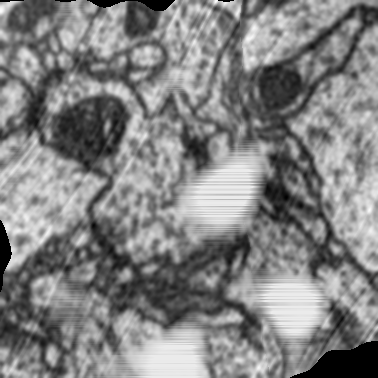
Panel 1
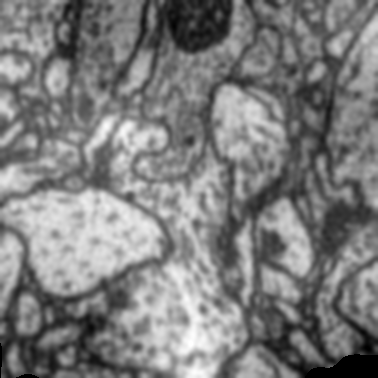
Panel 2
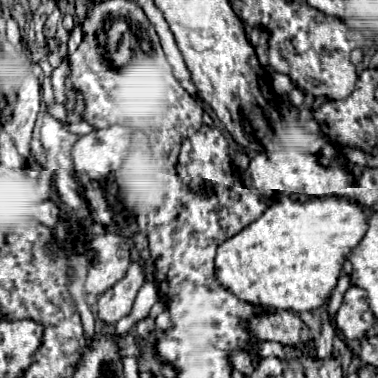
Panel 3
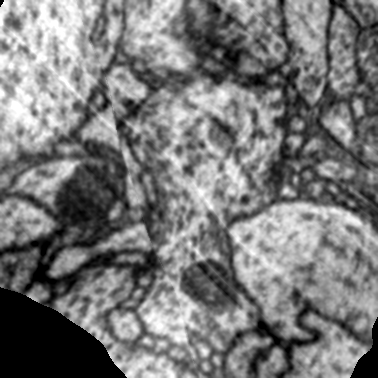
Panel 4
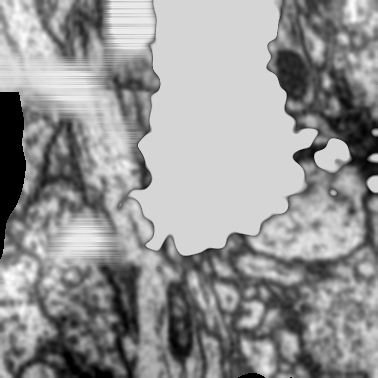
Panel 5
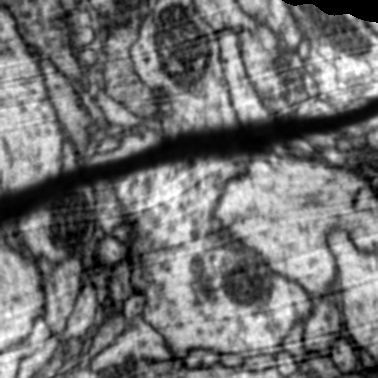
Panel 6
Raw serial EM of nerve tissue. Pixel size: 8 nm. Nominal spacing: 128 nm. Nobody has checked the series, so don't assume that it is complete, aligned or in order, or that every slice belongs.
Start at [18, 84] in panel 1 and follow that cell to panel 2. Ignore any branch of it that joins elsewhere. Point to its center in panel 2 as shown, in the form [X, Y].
[12, 356]

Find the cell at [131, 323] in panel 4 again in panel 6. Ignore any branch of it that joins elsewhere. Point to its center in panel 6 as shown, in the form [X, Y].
[139, 340]

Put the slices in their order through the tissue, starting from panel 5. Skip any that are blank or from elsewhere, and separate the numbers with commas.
5, 3, 2, 6, 4, 1

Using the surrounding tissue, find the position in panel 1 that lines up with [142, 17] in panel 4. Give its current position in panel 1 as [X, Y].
[305, 266]

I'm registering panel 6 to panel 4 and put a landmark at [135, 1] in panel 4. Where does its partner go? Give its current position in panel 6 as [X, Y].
[94, 95]

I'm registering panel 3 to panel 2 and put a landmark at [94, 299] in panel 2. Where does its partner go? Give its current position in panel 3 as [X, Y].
[294, 310]

